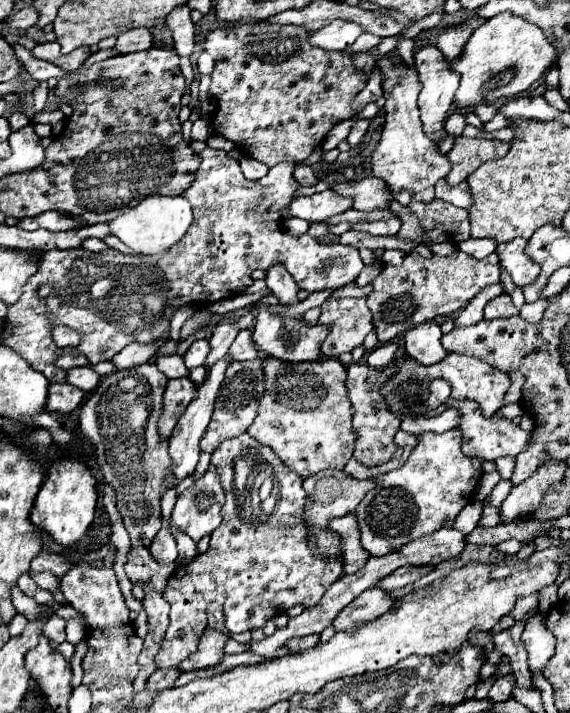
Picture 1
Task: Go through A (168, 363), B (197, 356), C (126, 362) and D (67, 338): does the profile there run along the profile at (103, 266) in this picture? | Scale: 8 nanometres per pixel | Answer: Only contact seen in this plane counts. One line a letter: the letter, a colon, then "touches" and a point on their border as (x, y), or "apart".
A: apart
B: apart
C: touches (141, 342)
D: touches (67, 328)

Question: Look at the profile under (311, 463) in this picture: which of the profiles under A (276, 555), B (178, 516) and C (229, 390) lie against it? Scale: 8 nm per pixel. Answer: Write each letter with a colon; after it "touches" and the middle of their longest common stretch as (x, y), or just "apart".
A: touches (275, 454)
B: apart
C: touches (260, 396)

